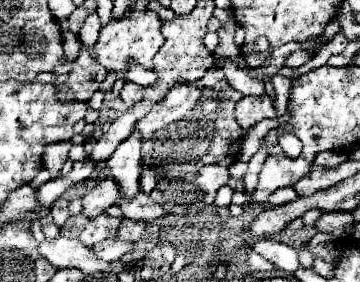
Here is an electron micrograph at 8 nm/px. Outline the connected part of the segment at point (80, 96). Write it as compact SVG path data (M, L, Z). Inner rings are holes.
M89 52L81 54L79 60L71 66L67 82L57 86L57 98L61 102L87 102L105 80L105 76L107 72L103 72L103 68L95 64Z

